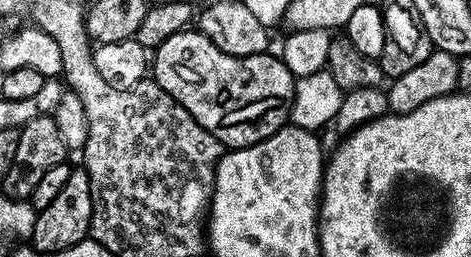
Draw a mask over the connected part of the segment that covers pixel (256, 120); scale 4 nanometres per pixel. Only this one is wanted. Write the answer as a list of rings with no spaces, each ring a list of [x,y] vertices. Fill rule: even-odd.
[[[186,30],[155,49],[151,76],[229,150],[263,142],[291,120],[295,78],[277,54],[228,56],[200,30]]]

